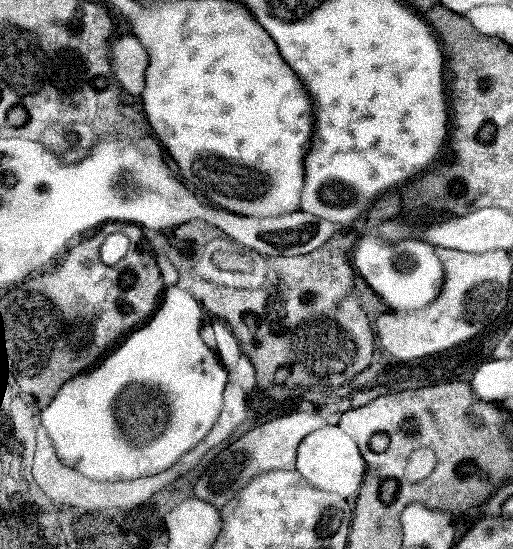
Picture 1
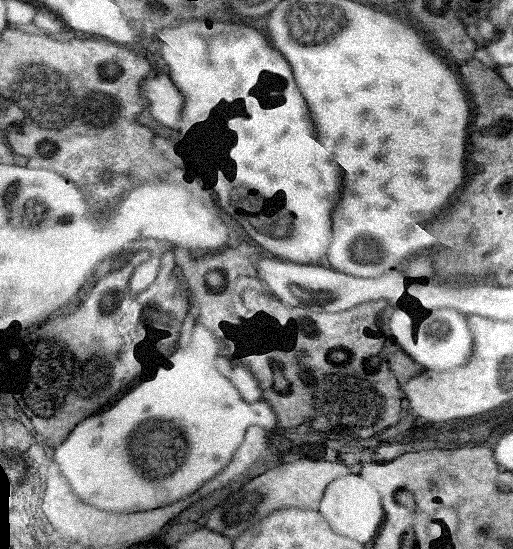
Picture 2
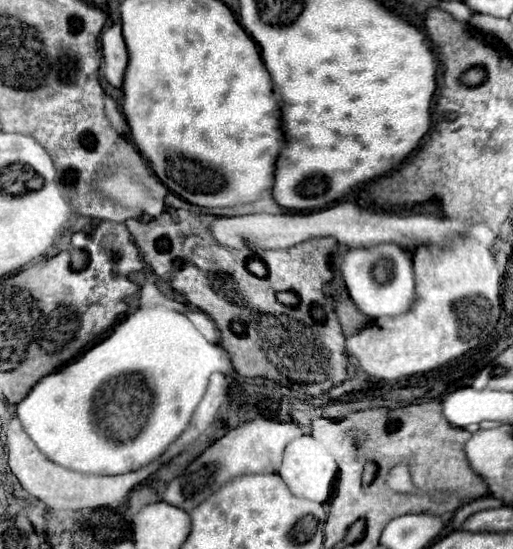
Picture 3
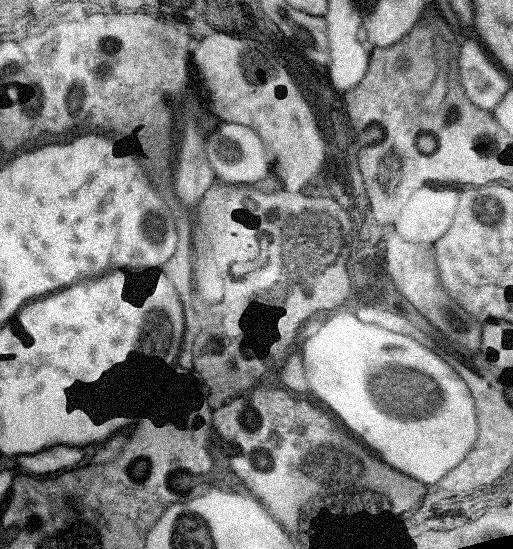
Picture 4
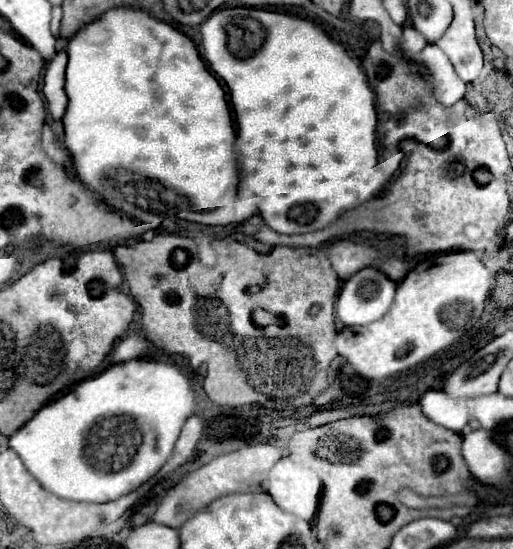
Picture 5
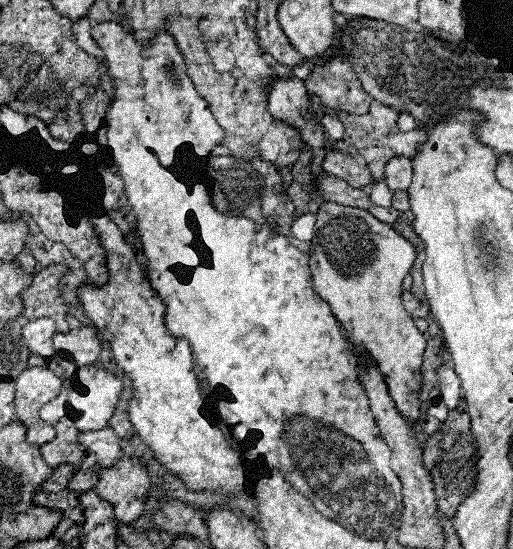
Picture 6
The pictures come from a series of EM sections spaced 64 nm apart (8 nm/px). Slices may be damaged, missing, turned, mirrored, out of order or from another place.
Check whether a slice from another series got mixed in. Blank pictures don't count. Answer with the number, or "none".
6

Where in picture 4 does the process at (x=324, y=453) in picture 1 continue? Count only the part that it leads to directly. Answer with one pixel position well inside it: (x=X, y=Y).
(x=427, y=214)

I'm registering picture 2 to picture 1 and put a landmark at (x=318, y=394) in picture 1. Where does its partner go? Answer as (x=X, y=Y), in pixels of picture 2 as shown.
(x=344, y=444)

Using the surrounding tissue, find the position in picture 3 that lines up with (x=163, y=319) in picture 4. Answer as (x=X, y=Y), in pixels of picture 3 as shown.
(x=211, y=184)

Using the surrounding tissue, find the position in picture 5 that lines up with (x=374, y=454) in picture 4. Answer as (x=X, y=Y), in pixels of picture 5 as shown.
(x=50, y=399)

